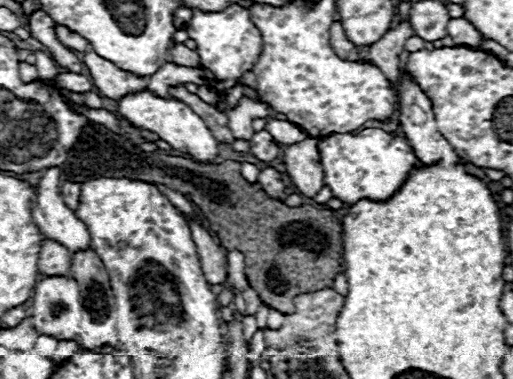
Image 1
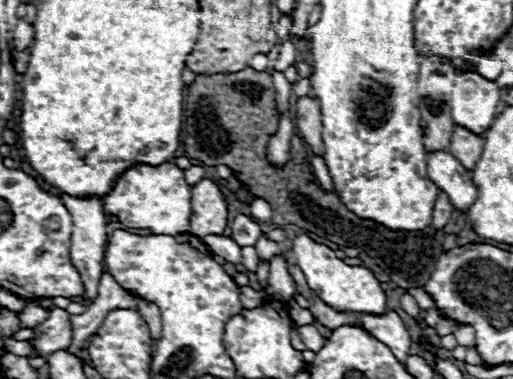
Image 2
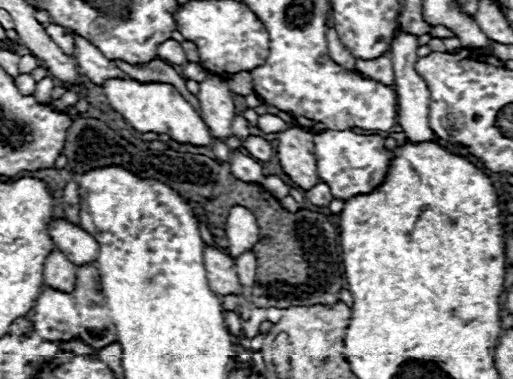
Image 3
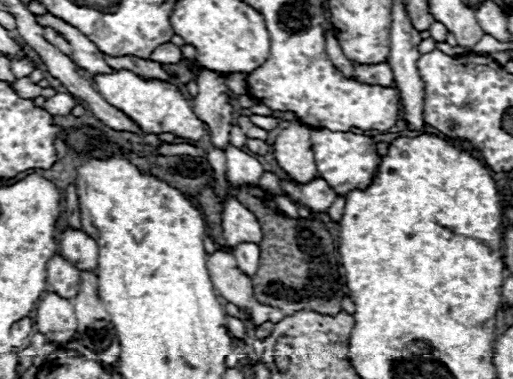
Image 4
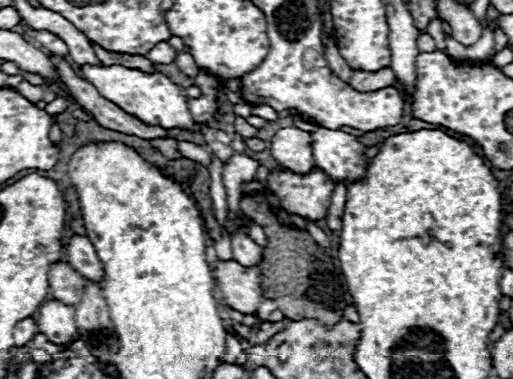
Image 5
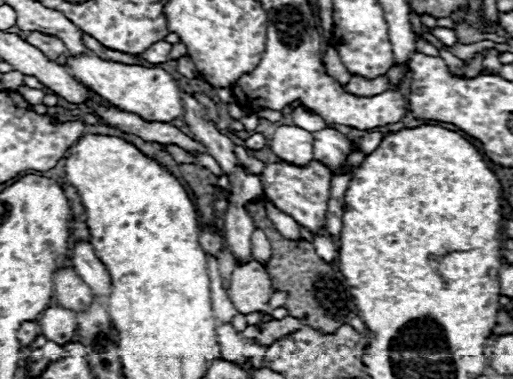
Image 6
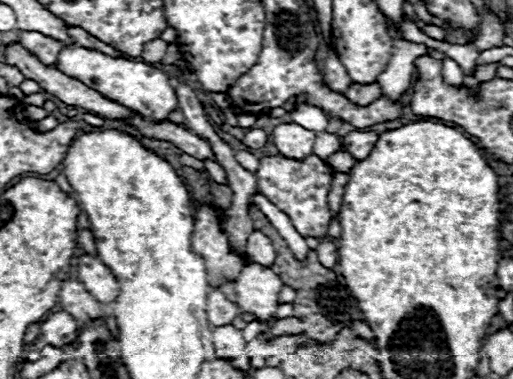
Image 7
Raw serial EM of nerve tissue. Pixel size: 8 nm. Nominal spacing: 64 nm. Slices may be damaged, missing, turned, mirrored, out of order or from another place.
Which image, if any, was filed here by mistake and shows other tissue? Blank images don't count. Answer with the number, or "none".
none

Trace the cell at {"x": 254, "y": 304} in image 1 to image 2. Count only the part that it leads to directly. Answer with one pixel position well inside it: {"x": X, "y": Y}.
{"x": 282, "y": 88}

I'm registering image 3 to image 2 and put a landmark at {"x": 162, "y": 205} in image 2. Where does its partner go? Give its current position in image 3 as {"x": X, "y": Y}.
{"x": 347, "y": 159}

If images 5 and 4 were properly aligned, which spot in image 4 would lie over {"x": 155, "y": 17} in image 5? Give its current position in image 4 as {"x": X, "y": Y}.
{"x": 155, "y": 17}

